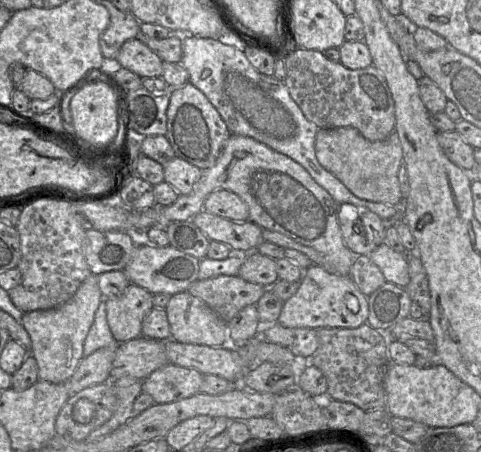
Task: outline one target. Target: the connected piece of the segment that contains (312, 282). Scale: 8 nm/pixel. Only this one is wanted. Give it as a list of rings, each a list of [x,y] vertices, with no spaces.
[[[312,264],[304,270],[296,293],[282,306],[277,323],[286,328],[314,329],[348,328],[355,329],[368,319],[368,297],[364,296],[349,276],[330,273]]]

